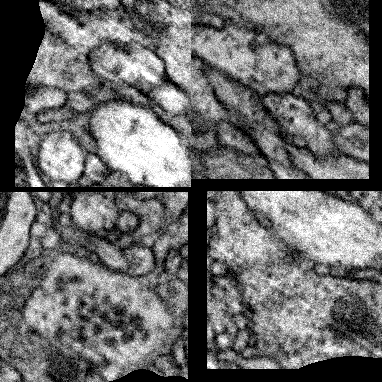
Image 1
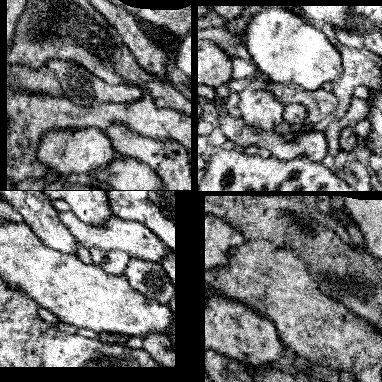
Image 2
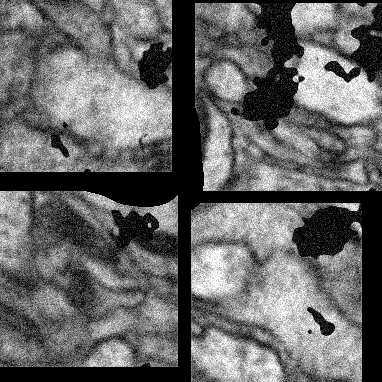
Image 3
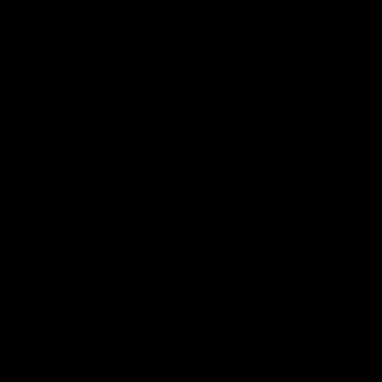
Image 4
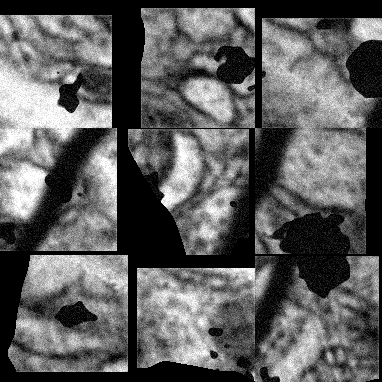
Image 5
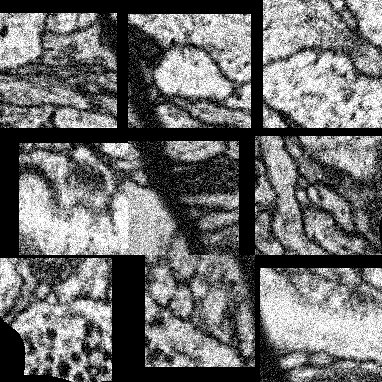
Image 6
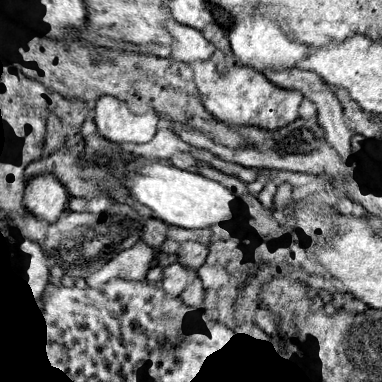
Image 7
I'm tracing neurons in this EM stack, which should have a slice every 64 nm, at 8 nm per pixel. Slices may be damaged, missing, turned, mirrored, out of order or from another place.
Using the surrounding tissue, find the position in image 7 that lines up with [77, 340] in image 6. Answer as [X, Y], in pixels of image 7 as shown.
[111, 320]

